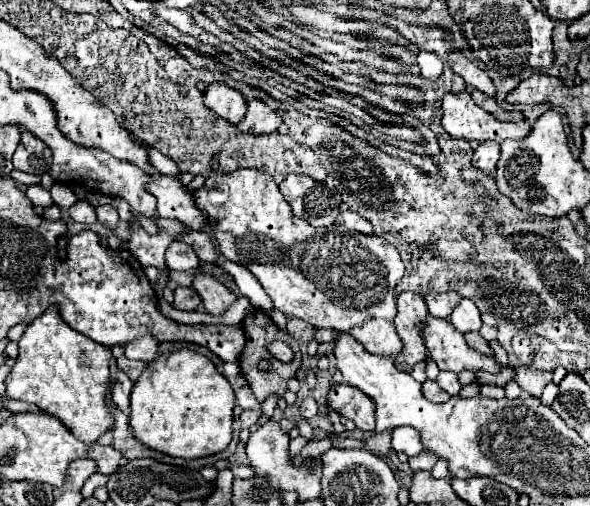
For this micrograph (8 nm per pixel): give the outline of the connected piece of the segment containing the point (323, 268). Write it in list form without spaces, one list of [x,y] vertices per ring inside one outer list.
[[[237,169],[237,171],[231,171],[231,173],[213,175],[213,177],[209,177],[209,179],[205,181],[205,185],[203,185],[201,189],[193,191],[193,197],[195,197],[195,201],[201,201],[201,207],[203,207],[203,203],[209,203],[209,201],[211,201],[211,203],[213,203],[211,207],[213,207],[213,209],[219,209],[219,215],[217,215],[217,217],[211,217],[211,223],[213,223],[211,227],[213,227],[213,233],[215,233],[217,243],[221,245],[221,253],[225,255],[225,259],[247,267],[247,269],[259,279],[259,283],[261,283],[261,287],[265,289],[265,293],[273,299],[275,309],[283,311],[283,313],[289,315],[289,317],[299,317],[299,319],[311,323],[313,327],[333,327],[333,329],[337,329],[337,331],[345,331],[345,333],[353,335],[359,343],[363,343],[369,353],[379,355],[379,357],[397,359],[397,355],[403,351],[403,341],[401,341],[401,337],[397,335],[395,323],[393,323],[395,313],[397,313],[397,309],[395,309],[395,285],[397,285],[397,281],[403,277],[405,267],[403,267],[403,263],[401,263],[401,259],[399,259],[399,253],[397,253],[397,249],[395,249],[393,245],[389,245],[385,239],[381,239],[381,237],[377,237],[377,235],[363,235],[363,233],[357,233],[357,231],[341,229],[339,225],[331,225],[331,227],[327,227],[327,229],[309,225],[305,219],[299,219],[297,215],[293,215],[291,205],[289,205],[289,203],[285,201],[285,197],[279,193],[279,187],[277,187],[277,183],[273,181],[273,177],[271,177],[271,175],[265,175],[265,173],[257,171],[257,169]]]

